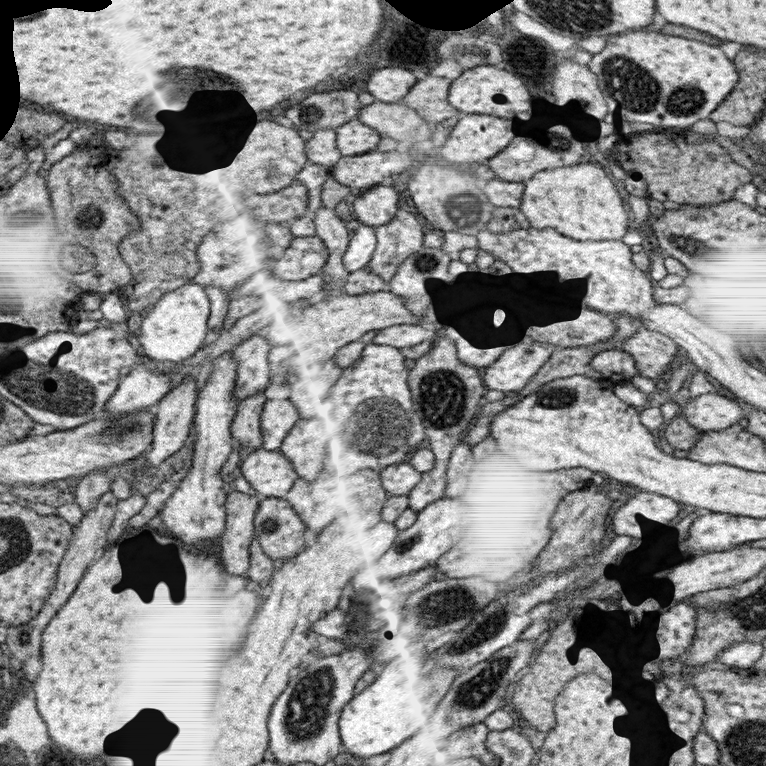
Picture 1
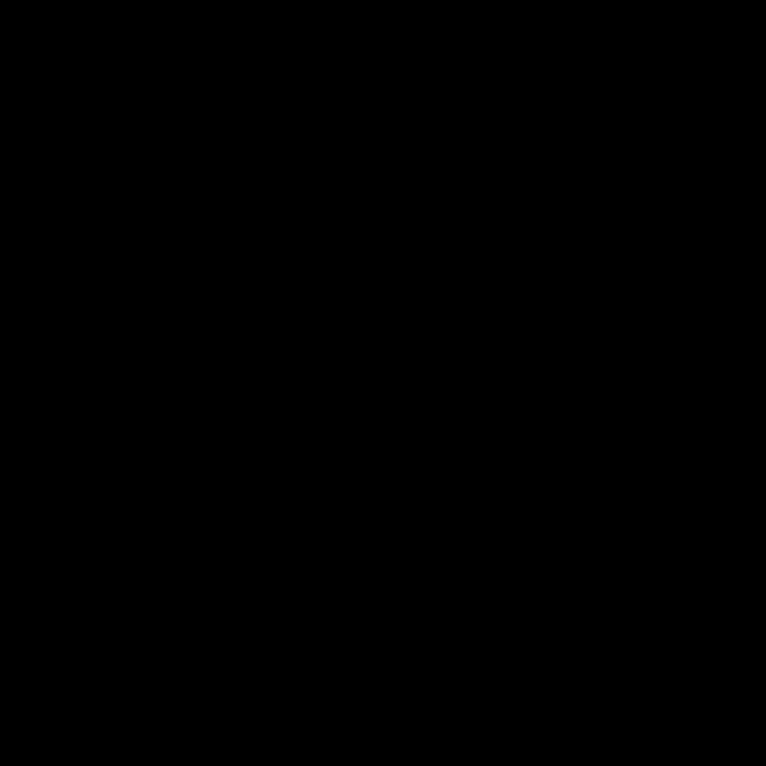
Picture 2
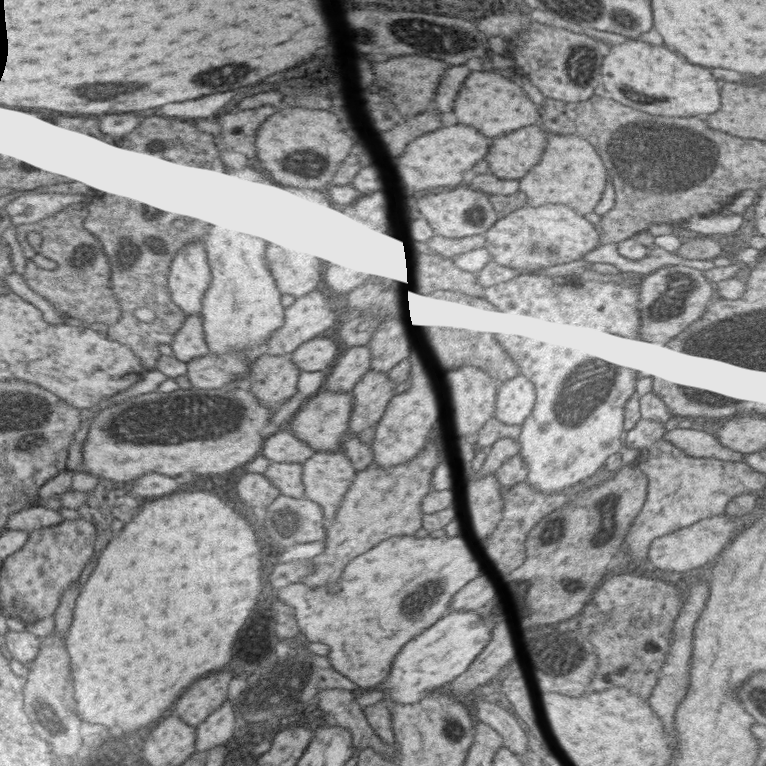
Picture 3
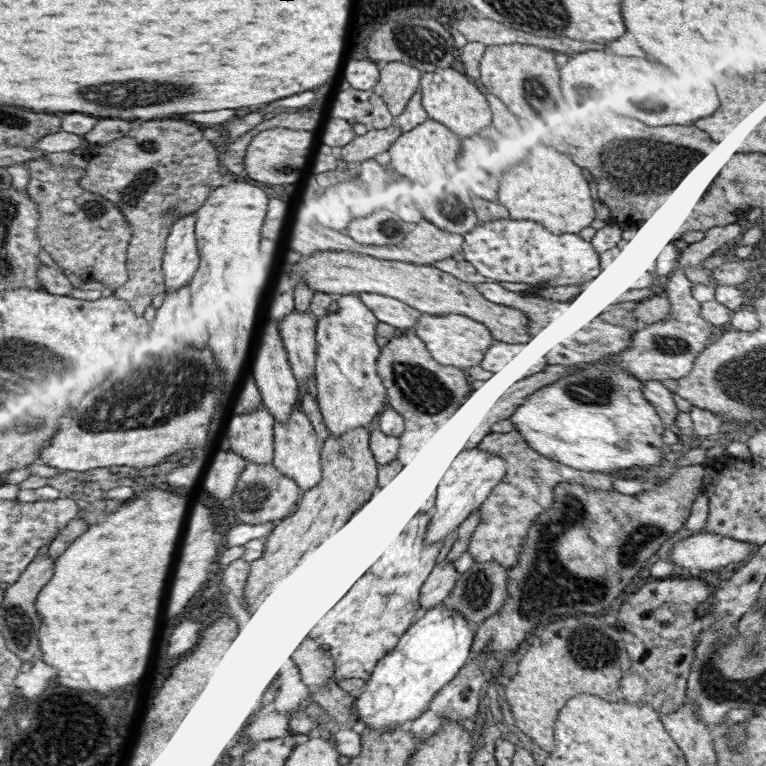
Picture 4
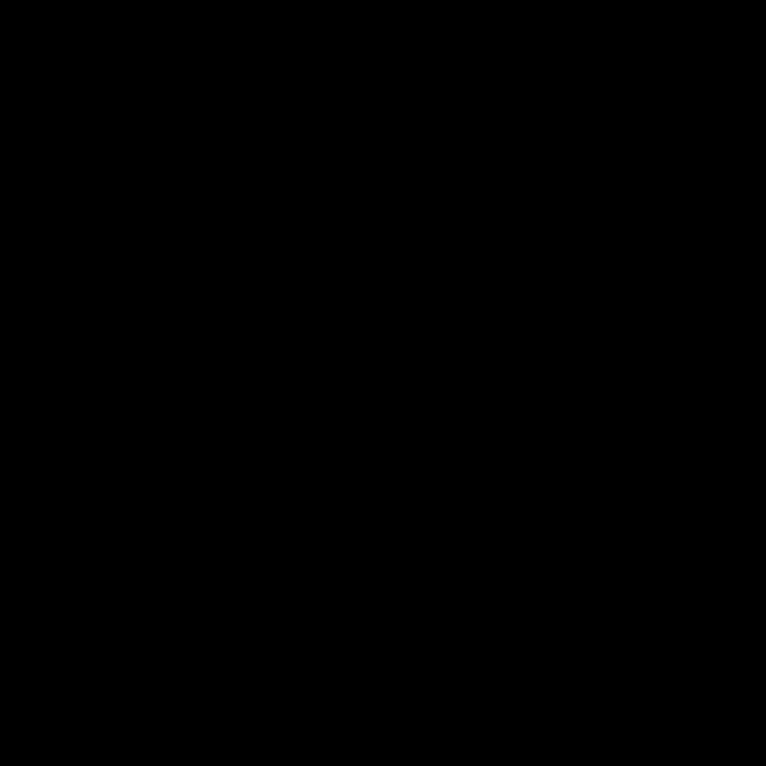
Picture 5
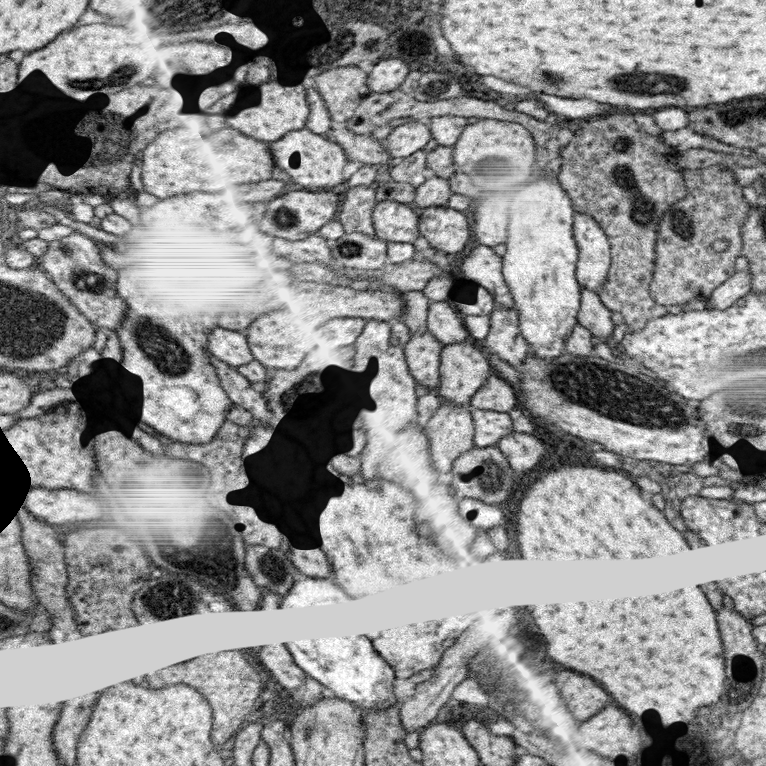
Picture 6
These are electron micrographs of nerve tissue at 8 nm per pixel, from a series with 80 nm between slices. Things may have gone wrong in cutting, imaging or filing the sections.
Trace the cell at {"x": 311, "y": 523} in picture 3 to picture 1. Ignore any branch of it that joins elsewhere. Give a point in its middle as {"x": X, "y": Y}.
{"x": 280, "y": 531}

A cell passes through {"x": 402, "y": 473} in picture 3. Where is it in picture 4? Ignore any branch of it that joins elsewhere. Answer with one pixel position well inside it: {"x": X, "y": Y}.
{"x": 349, "y": 476}

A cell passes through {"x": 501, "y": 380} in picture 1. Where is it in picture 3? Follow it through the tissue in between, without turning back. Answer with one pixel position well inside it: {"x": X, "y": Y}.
{"x": 514, "y": 402}

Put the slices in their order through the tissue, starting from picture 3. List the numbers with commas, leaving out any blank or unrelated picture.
3, 6, 4, 1

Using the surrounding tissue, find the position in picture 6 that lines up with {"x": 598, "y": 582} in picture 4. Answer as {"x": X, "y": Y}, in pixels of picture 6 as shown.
{"x": 169, "y": 548}

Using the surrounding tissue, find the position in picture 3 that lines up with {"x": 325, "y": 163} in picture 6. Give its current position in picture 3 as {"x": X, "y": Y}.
{"x": 429, "y": 159}

